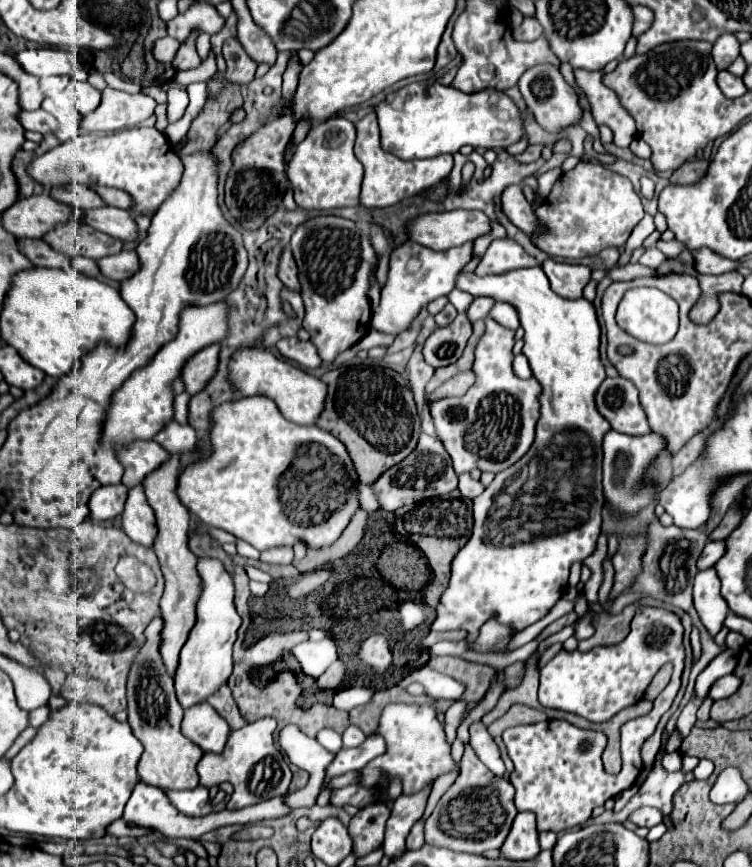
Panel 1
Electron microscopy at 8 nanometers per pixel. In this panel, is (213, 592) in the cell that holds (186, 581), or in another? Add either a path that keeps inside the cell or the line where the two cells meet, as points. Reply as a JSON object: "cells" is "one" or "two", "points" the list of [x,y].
{"cells":"two","points":[[178,664],[180,651],[188,642],[188,637],[196,624],[197,602],[203,593],[203,581],[196,569],[198,558]]}

